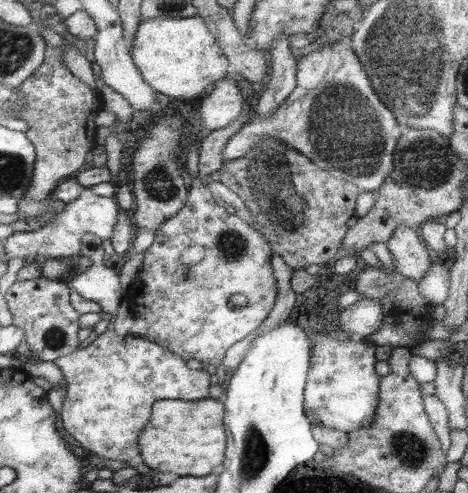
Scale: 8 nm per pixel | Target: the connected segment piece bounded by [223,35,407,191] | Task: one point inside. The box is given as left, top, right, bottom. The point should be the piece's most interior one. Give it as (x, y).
(335, 116)

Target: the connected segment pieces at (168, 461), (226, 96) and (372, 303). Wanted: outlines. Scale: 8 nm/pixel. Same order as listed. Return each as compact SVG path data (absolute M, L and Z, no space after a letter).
M204 399L199 402L194 400L163 400L158 401L152 409L153 418L149 426L143 430L143 436L139 439L138 446L145 464L149 468L157 468L161 472L173 472L179 477L209 476L215 466L221 466L225 462L225 448L227 448L227 432L225 432L225 406L221 399Z
M228 78L219 81L208 97L205 97L201 101L198 111L206 133L227 128L239 114L243 113L243 110L247 106L247 101L245 96L243 96L241 87L238 86L236 81Z
M361 299L349 305L339 314L340 329L345 331L349 338L364 340L375 334L389 318L385 314L385 307L381 301L375 299Z

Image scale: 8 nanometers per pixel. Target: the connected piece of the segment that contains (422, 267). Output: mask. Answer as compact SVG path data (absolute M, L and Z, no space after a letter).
M399 226L386 244L397 266L396 271L419 283L427 276L434 264L431 261L434 253L423 240L419 229Z

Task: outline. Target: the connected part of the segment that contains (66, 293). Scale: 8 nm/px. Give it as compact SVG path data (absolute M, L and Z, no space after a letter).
M33 278L16 282L5 293L13 324L25 329L30 354L36 361L55 362L58 358L75 352L81 346L79 330L82 314L72 304L72 287L69 279L54 281L53 278Z

